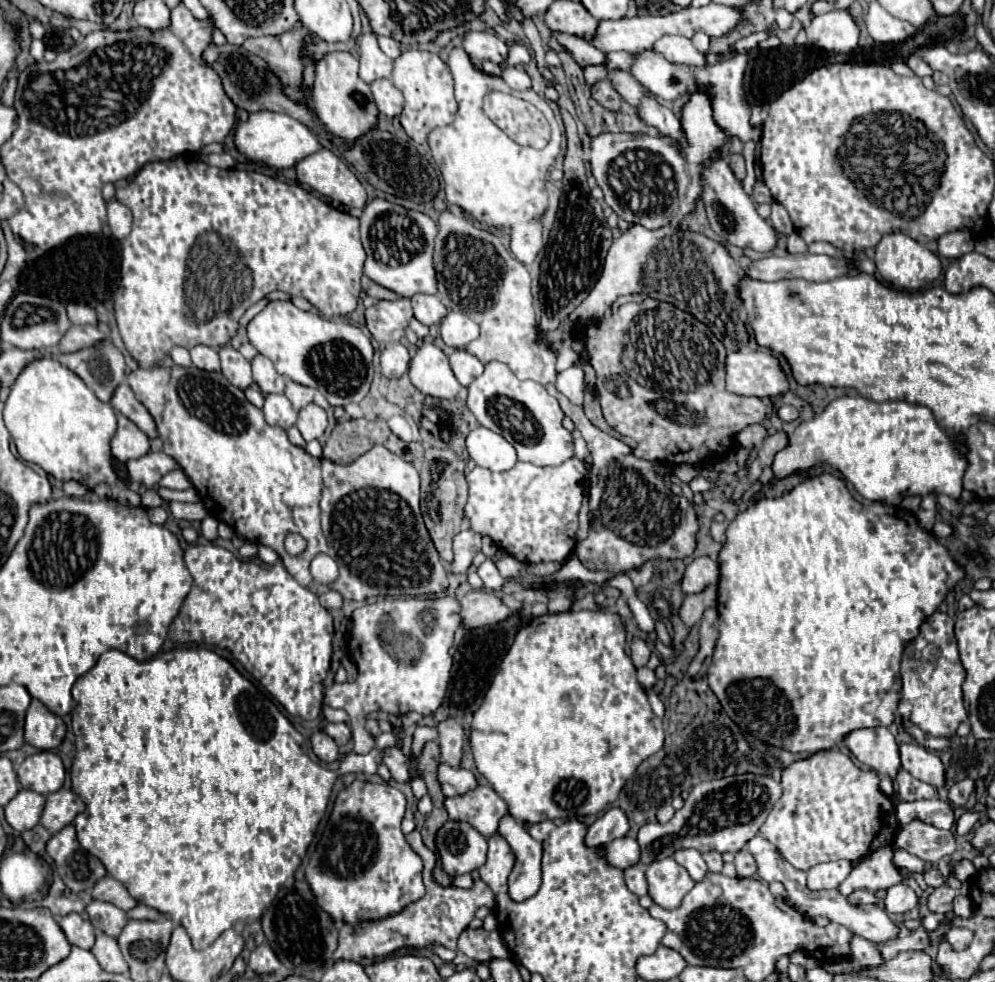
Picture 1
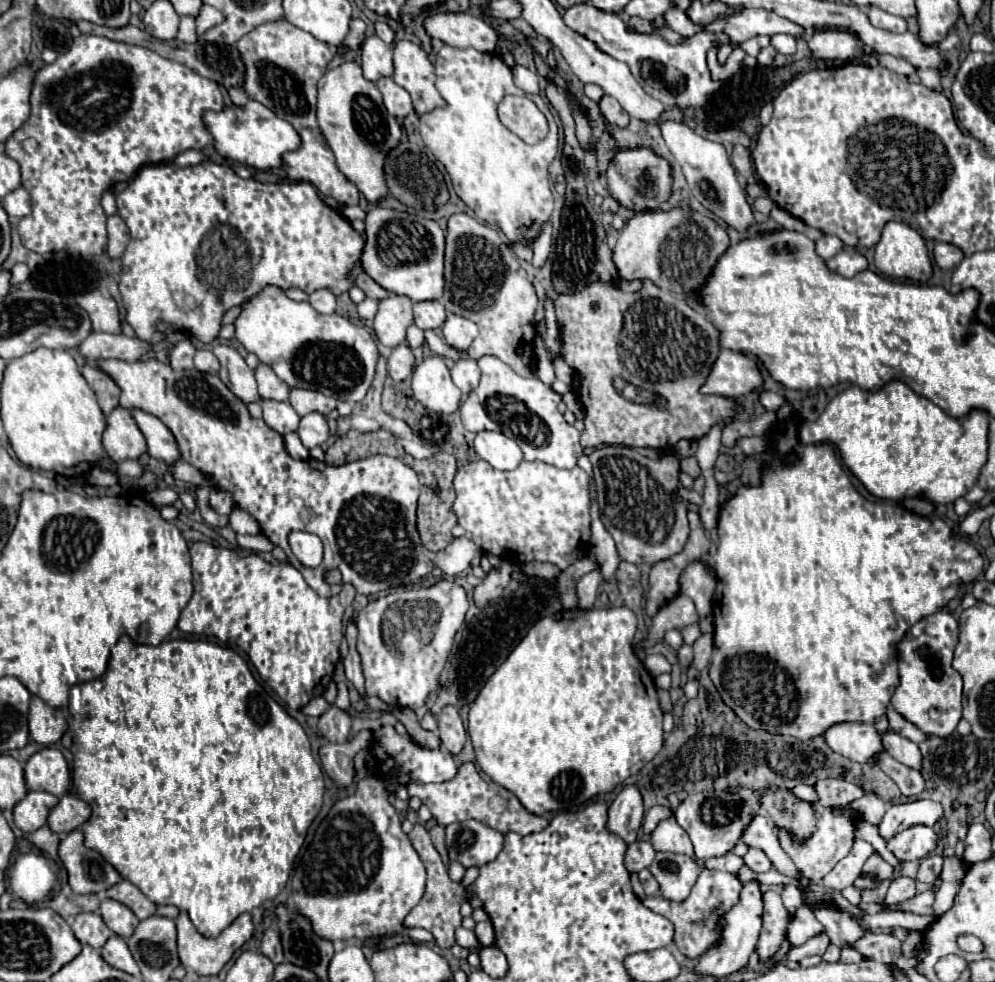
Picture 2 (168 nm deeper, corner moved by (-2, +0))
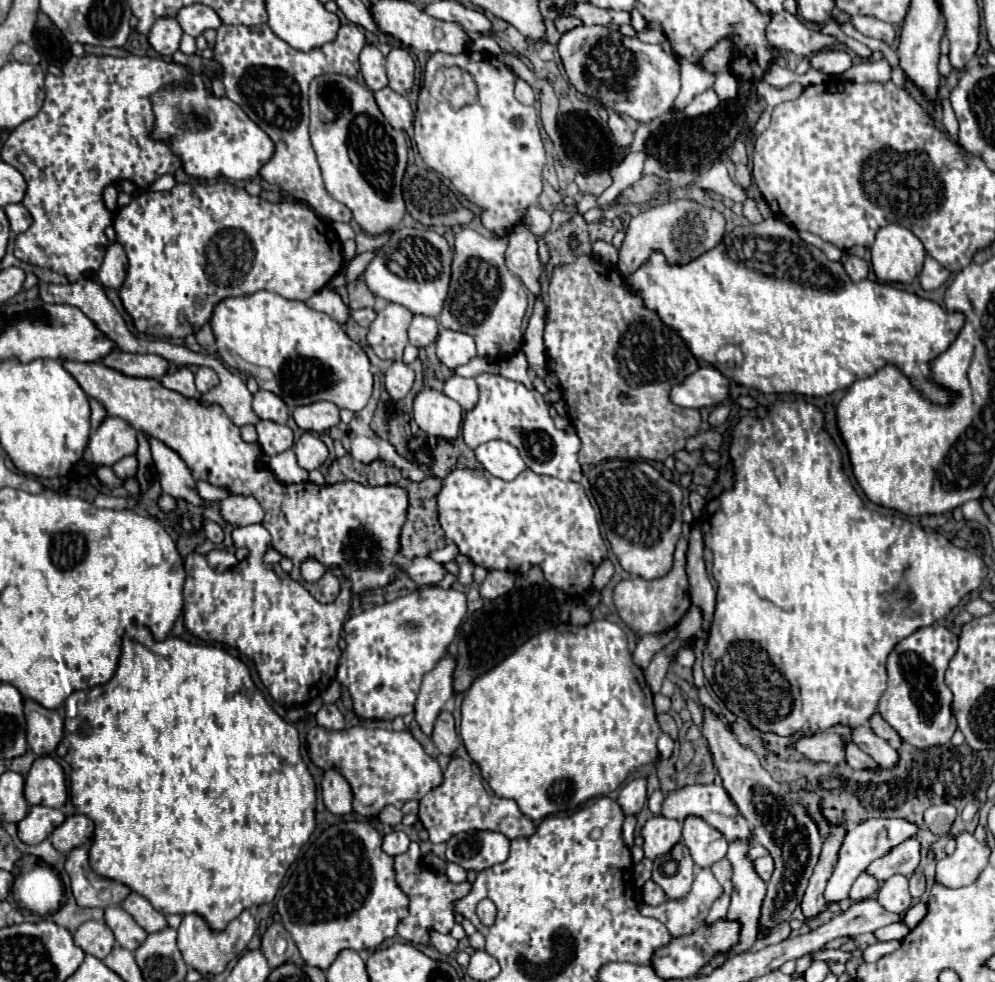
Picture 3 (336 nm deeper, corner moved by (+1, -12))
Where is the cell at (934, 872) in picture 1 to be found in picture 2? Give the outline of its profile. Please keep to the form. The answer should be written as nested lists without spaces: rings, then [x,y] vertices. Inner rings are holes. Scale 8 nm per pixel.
[[[931,854],[931,857],[925,857],[921,861],[917,881],[933,885],[939,879],[939,871],[943,869],[943,857],[941,855]]]

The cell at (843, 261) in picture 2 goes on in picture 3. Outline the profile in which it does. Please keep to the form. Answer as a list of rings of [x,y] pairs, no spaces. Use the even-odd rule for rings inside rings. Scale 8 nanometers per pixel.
[[[844,255],[842,263],[852,281],[862,281],[868,277],[868,263],[864,259],[860,259],[856,255]]]

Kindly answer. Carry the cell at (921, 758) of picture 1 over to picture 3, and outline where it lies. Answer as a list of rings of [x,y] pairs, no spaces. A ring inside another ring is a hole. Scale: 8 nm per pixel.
[[[860,725],[860,727],[852,727],[852,741],[864,751],[868,753],[880,767],[894,767],[898,763],[898,753],[878,735],[872,733],[872,729],[868,725]]]

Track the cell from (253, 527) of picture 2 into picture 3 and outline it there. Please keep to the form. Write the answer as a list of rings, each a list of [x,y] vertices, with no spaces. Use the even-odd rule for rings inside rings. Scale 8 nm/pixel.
[[[264,525],[239,527],[231,536],[235,547],[247,547],[250,555],[224,573],[210,569],[200,553],[186,557],[184,625],[202,641],[226,643],[250,657],[274,701],[284,707],[292,707],[296,701],[304,707],[320,695],[320,687],[326,689],[336,677],[342,653],[338,639],[352,603],[351,583],[342,578],[338,566],[331,566],[330,572],[341,579],[341,592],[334,603],[320,603],[298,581],[281,579],[264,565],[262,557],[272,545]]]

